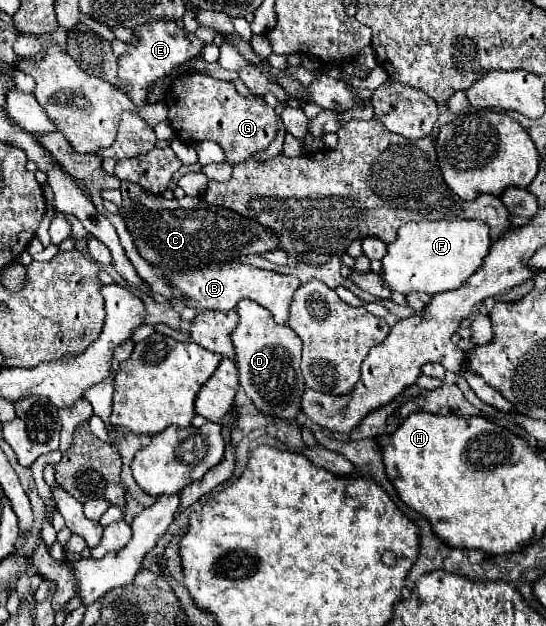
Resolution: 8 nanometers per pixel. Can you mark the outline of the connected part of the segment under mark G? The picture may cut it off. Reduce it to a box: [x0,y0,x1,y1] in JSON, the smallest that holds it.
[163,72,277,164]

